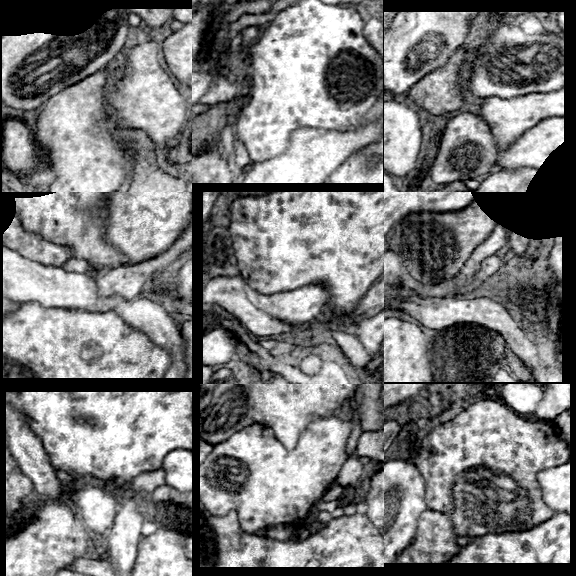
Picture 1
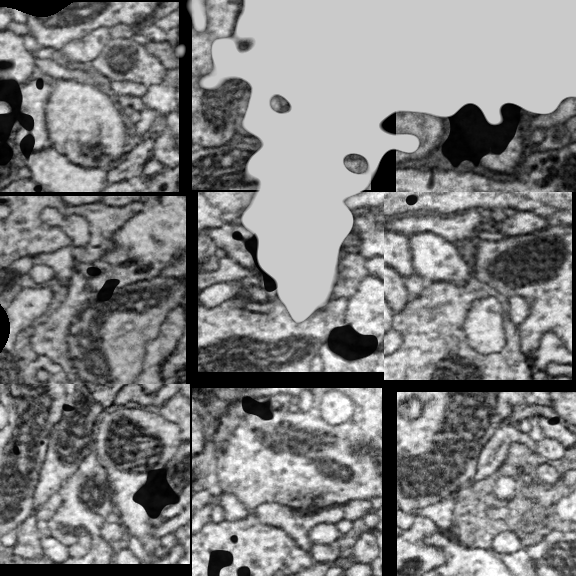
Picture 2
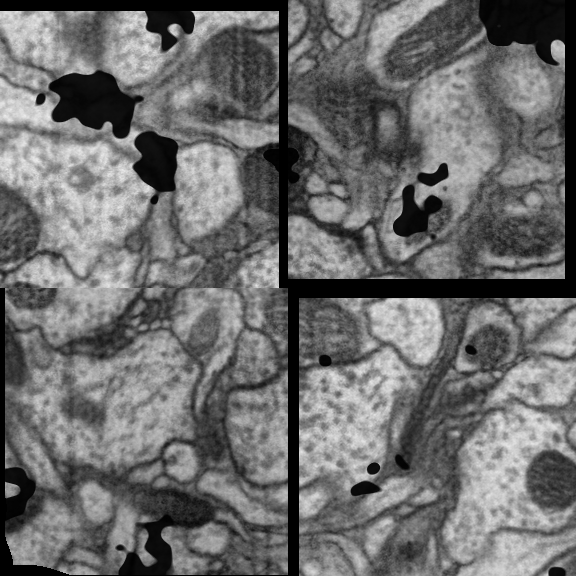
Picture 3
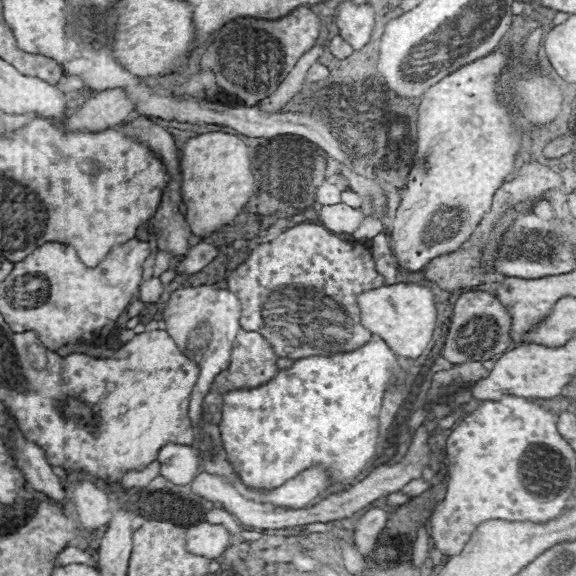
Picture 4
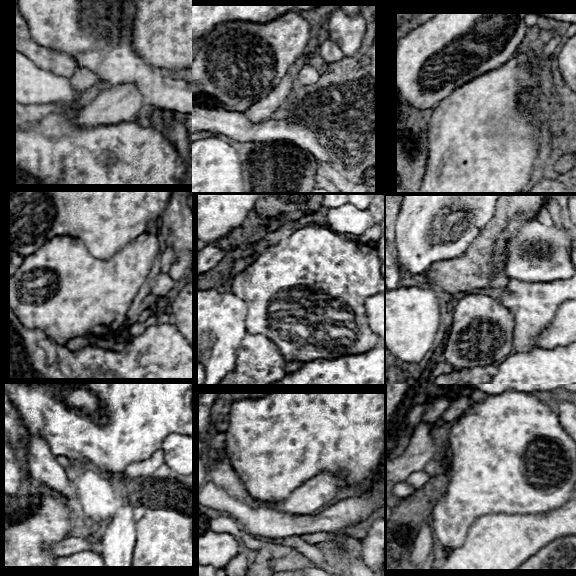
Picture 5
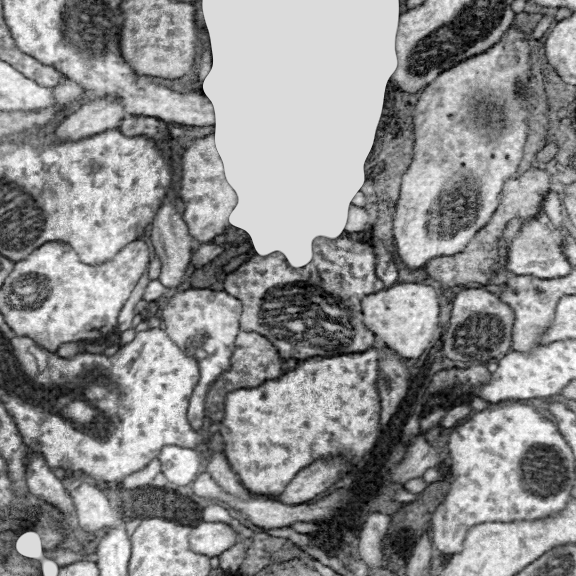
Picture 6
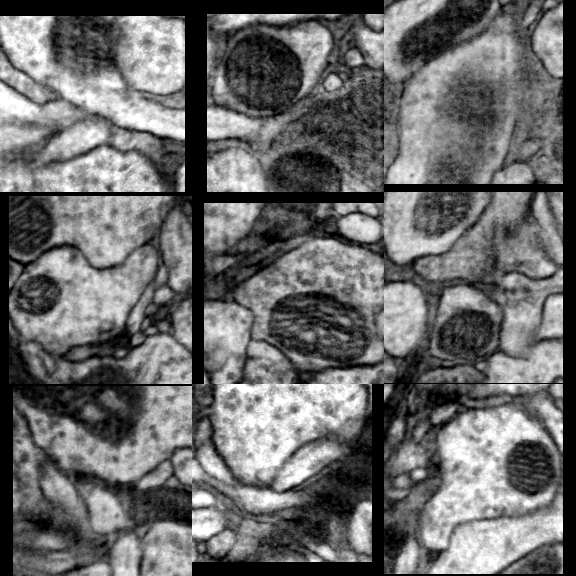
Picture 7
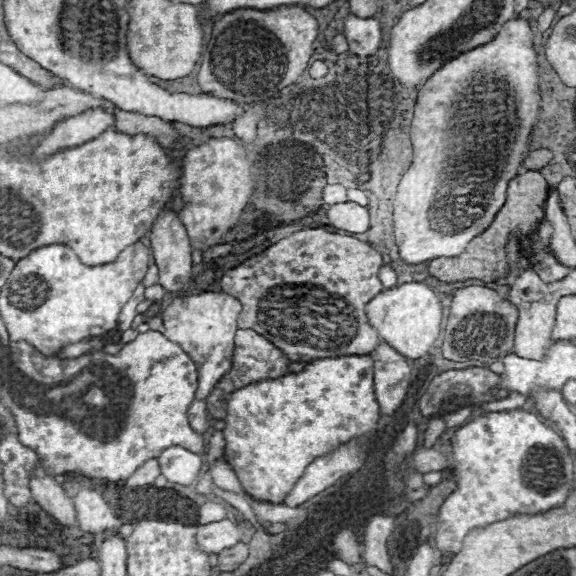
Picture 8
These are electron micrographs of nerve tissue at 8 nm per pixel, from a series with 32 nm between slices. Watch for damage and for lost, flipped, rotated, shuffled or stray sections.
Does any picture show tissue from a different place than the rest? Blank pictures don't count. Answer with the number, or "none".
2

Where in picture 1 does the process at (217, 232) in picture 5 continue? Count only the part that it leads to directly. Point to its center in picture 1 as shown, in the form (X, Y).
(396, 369)

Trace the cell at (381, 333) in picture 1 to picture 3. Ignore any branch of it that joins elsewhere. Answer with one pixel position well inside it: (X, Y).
(377, 535)

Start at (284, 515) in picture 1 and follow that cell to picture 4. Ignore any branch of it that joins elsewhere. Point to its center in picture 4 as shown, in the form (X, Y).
(67, 302)

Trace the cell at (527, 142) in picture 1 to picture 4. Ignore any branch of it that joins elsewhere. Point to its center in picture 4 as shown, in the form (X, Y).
(571, 317)

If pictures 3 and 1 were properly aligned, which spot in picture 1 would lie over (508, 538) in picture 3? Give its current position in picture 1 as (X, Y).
(305, 135)

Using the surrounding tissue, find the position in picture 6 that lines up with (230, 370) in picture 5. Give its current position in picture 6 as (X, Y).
(224, 368)

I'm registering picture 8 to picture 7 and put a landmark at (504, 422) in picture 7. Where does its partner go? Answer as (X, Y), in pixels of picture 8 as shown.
(517, 425)

